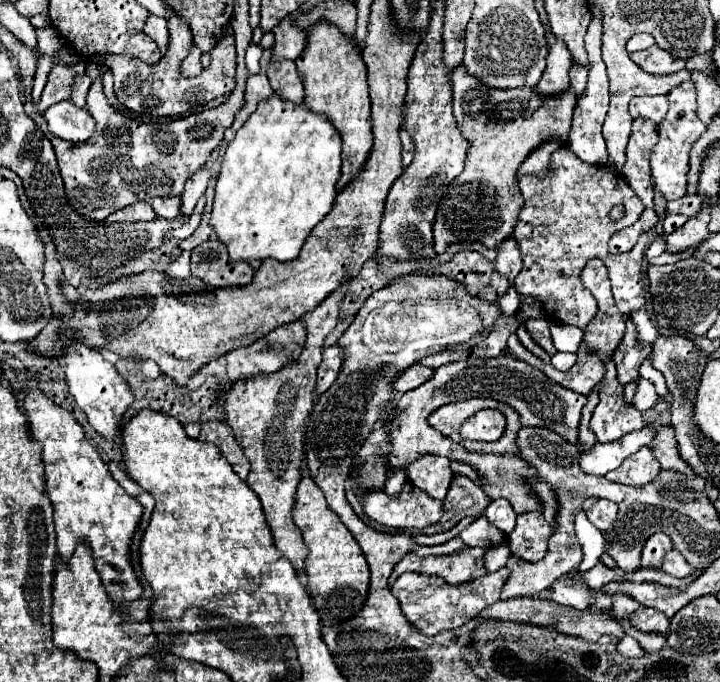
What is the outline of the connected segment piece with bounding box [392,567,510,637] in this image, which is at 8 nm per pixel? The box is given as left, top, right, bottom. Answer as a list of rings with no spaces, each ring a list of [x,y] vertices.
[[[502,567],[494,573],[478,577],[474,581],[450,585],[440,577],[430,577],[430,575],[420,575],[420,573],[402,573],[396,579],[396,583],[392,585],[392,593],[396,595],[396,599],[402,607],[402,613],[412,623],[412,627],[428,637],[434,637],[440,631],[456,629],[460,625],[468,623],[470,619],[478,617],[478,613],[484,607],[496,603],[500,599],[500,591],[506,585],[508,575],[510,575],[510,569]]]

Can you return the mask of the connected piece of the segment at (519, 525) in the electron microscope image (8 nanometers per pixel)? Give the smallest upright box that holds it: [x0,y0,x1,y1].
[508,512,554,561]

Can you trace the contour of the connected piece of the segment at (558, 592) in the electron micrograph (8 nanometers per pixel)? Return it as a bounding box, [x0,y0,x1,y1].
[548,581,590,609]

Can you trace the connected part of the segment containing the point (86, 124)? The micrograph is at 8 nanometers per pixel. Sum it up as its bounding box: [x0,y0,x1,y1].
[46,101,94,143]

